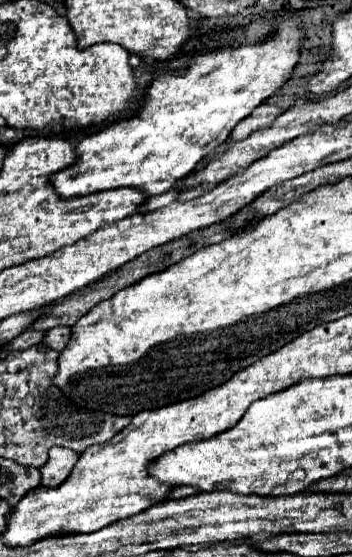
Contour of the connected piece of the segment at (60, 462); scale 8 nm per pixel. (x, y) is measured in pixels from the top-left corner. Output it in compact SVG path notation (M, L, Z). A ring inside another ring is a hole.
M52 447L48 463L40 469L42 473L42 485L44 487L58 487L60 483L66 481L70 475L72 467L76 465L78 455L74 451L62 449L62 447Z

